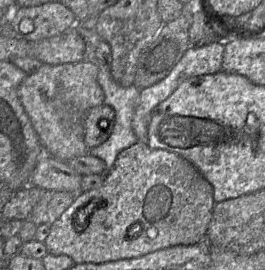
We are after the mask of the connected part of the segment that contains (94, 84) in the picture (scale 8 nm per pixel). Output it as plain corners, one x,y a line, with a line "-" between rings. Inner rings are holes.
90,61
47,64
27,75
18,87
18,97
39,136
45,153
61,161
89,153
84,140
87,112
104,103
105,95
98,83
98,67

